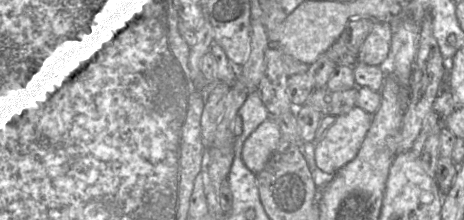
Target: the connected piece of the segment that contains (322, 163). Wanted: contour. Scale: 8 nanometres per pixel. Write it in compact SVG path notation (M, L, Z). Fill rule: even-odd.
M359 107L335 116L334 123L313 142L316 166L325 173L334 174L351 162L372 123L372 114Z

